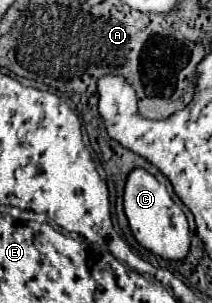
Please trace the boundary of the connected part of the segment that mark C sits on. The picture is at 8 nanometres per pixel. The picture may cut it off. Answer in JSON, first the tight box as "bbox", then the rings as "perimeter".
{"bbox":[124,169,190,259],"perimeter":[[[134,169],[126,181],[124,189],[124,211],[132,229],[132,235],[136,241],[152,251],[154,255],[160,255],[162,259],[184,259],[190,249],[190,237],[188,237],[188,221],[182,209],[176,209],[176,203],[168,195],[166,187],[148,171]]]}

